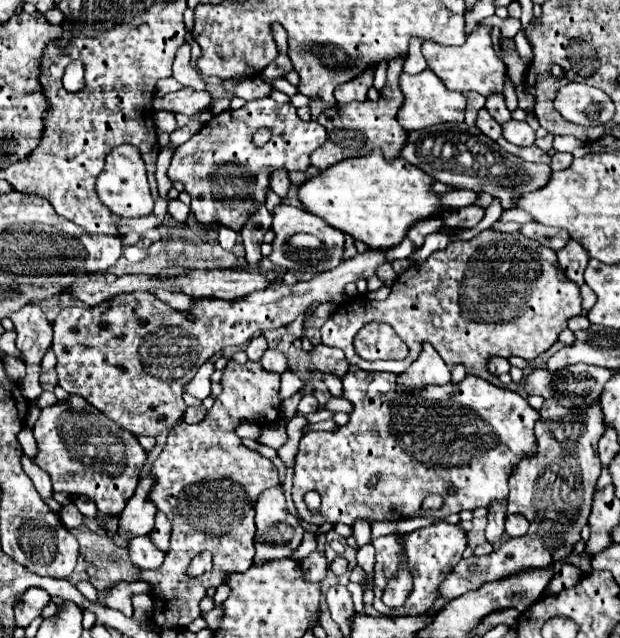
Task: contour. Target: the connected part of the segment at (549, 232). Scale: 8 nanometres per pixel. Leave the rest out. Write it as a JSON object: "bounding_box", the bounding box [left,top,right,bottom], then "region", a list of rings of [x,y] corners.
{"bounding_box":[520,223,568,251],"region":[[[528,223],[528,225],[522,225],[520,229],[522,235],[538,241],[540,245],[546,245],[554,251],[560,251],[566,243],[568,243],[568,233],[564,229],[554,229],[554,227],[546,227],[546,225],[540,225],[540,223]]]}

